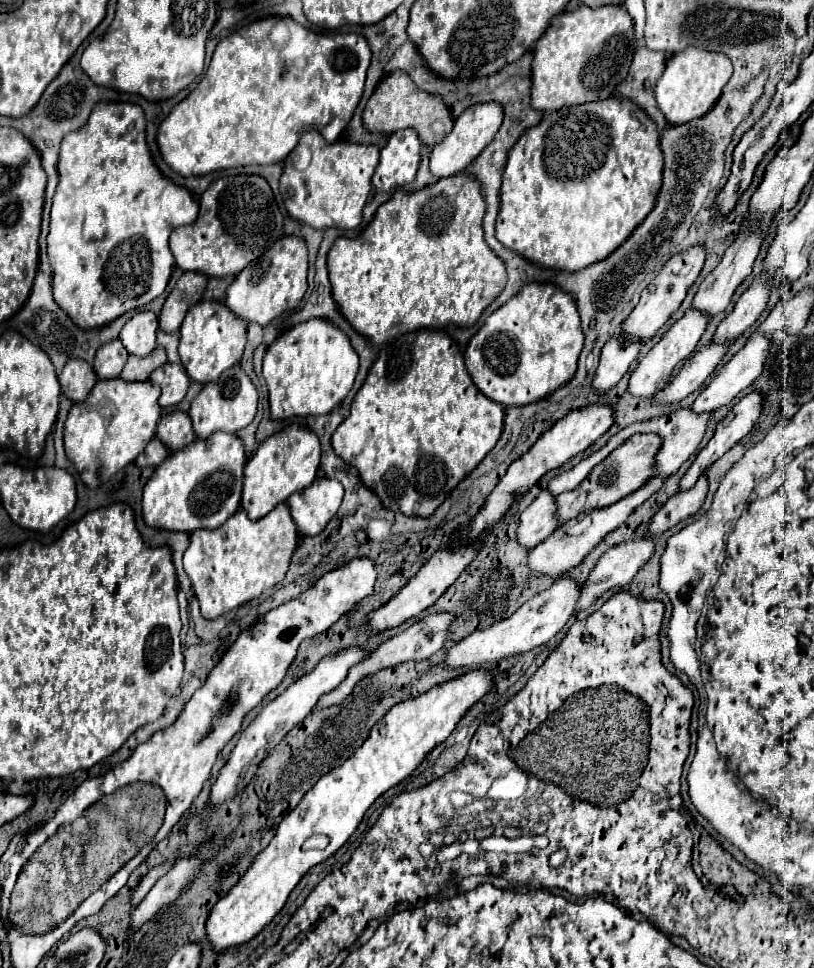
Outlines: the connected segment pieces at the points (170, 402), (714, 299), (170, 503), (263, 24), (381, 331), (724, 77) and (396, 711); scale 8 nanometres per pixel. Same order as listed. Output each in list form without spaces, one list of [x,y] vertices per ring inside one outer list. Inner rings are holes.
[[[165,363],[163,367],[151,373],[149,381],[161,387],[161,397],[159,397],[161,407],[177,405],[185,397],[189,387],[189,377],[181,363]]]
[[[741,233],[741,235],[737,237],[737,241],[725,251],[721,263],[705,277],[705,281],[701,283],[697,295],[693,297],[693,305],[691,305],[691,307],[697,309],[699,313],[709,313],[709,317],[715,317],[715,315],[723,313],[723,311],[727,309],[727,305],[729,305],[729,301],[731,301],[735,289],[743,283],[745,277],[751,275],[753,261],[755,261],[755,257],[757,257],[757,253],[759,253],[761,241],[763,241],[763,235],[761,235],[761,233],[751,233],[751,235]]]
[[[217,431],[207,439],[197,439],[185,449],[169,455],[153,473],[153,477],[143,487],[143,519],[149,527],[169,529],[169,531],[185,531],[191,533],[195,529],[217,529],[227,517],[231,517],[239,509],[241,489],[243,489],[243,465],[247,457],[243,451],[243,441],[237,435]]]
[[[267,17],[249,25],[243,33],[219,41],[213,59],[199,85],[165,117],[157,131],[157,143],[167,165],[183,175],[207,175],[219,169],[243,165],[271,165],[283,161],[297,145],[299,131],[317,129],[327,143],[337,141],[363,95],[365,73],[371,61],[371,49],[363,35],[317,35],[303,25],[287,19],[289,41],[283,47],[273,47],[269,41],[271,27],[281,21]]]
[[[457,173],[415,193],[395,191],[389,201],[377,209],[375,219],[359,237],[337,239],[327,255],[327,269],[333,299],[351,327],[373,345],[415,331],[417,327],[471,327],[507,285],[505,261],[497,257],[483,239],[483,215],[485,199],[479,181],[471,175]]]
[[[687,47],[667,61],[667,69],[655,87],[657,105],[665,119],[673,125],[683,125],[695,117],[703,117],[719,99],[731,73],[733,67],[725,53],[711,53],[701,47]]]
[[[471,671],[429,689],[417,699],[395,705],[371,729],[365,743],[353,753],[353,757],[349,757],[349,761],[329,771],[325,777],[321,777],[321,781],[317,781],[317,785],[313,785],[313,789],[309,789],[301,803],[279,823],[275,837],[267,849],[255,857],[239,883],[215,903],[207,919],[207,935],[215,949],[223,951],[227,947],[251,941],[279,913],[299,879],[313,865],[325,861],[345,845],[373,801],[393,785],[401,783],[407,775],[411,775],[423,757],[437,743],[447,739],[465,711],[475,705],[491,689],[491,685],[493,679],[489,673]],[[315,833],[327,835],[329,845],[323,851],[303,851],[301,845]]]

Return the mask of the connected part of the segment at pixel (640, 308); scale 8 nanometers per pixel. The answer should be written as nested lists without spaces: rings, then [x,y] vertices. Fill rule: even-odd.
[[[701,245],[689,247],[687,251],[671,257],[667,261],[667,265],[659,271],[659,275],[643,289],[639,305],[633,309],[633,313],[625,319],[625,323],[621,327],[621,337],[625,341],[633,341],[633,339],[639,339],[643,343],[649,341],[669,321],[669,317],[679,309],[681,301],[685,299],[687,289],[697,279],[699,271],[703,267],[703,261],[705,261],[705,249]]]

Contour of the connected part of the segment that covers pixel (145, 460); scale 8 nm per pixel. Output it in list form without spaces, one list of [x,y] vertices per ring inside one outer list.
[[[153,439],[151,441],[151,445],[147,445],[145,447],[145,451],[137,457],[137,465],[139,467],[157,467],[165,457],[169,455],[169,449],[167,449],[167,445],[163,445],[161,443],[161,439]]]

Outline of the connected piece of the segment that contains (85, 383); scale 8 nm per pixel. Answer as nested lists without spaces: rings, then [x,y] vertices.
[[[69,359],[59,375],[59,383],[61,383],[61,391],[65,397],[69,397],[71,401],[79,403],[87,397],[87,393],[93,389],[93,385],[97,383],[97,375],[93,371],[93,367],[83,361],[83,359]]]

